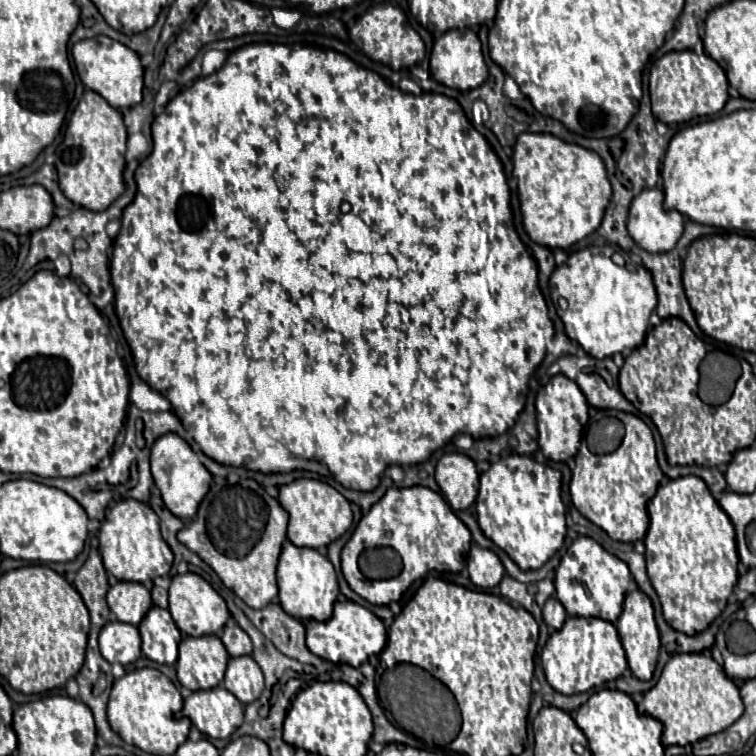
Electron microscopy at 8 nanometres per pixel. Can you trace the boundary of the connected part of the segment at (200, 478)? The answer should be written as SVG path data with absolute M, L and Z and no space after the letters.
M167 433L159 437L159 441L155 441L151 449L151 473L167 509L171 509L171 513L175 513L175 517L179 519L193 519L199 509L199 503L207 495L211 473L199 463L191 447L179 435Z

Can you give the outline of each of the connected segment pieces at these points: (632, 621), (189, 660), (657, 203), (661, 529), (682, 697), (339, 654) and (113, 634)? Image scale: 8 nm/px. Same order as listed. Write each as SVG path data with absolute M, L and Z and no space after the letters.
M633 591L627 595L625 605L623 605L623 613L619 615L617 621L617 631L623 643L623 649L627 653L627 663L629 669L633 671L633 675L637 679L649 681L653 677L655 671L655 663L657 663L657 653L659 653L659 631L655 625L655 617L653 617L653 607L649 597L643 591Z
M217 635L185 637L175 665L179 683L189 691L213 689L223 681L227 661L229 653Z
M659 187L643 189L629 207L627 229L633 237L633 241L649 253L669 253L677 245L684 230L684 216L679 211L667 211L663 207L663 197L665 195Z
M695 475L679 477L659 487L655 497L647 503L647 511L651 519L649 533L643 541L647 549L645 553L647 575L651 579L653 589L659 595L663 617L675 631L697 635L705 631L715 621L715 617L725 609L729 595L737 585L739 557L737 557L737 545L735 545L735 527L727 517L727 513L713 499L707 485L703 485L703 479Z
M679 653L673 655L653 689L643 695L639 713L651 715L663 723L663 745L689 745L709 735L721 733L733 725L744 713L737 685L727 679L723 667L703 653Z
M343 601L335 603L333 617L325 623L309 621L307 623L307 647L313 655L333 661L333 663L347 663L351 667L359 667L365 663L371 655L377 655L383 651L387 643L387 631L379 617L375 617L369 609L353 603Z
M109 621L99 633L101 655L109 663L129 665L141 657L141 637L135 625Z

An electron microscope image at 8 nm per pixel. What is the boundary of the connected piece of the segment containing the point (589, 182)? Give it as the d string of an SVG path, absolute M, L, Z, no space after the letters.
M521 133L517 137L513 175L517 177L523 227L531 241L547 249L569 249L597 231L611 201L611 185L601 157L549 133Z

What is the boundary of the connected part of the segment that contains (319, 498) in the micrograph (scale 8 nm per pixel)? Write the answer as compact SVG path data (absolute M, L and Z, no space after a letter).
M297 479L289 485L283 485L279 489L279 503L289 513L287 537L297 547L311 547L311 549L325 547L335 539L339 539L351 527L353 521L349 501L331 485L315 479Z

